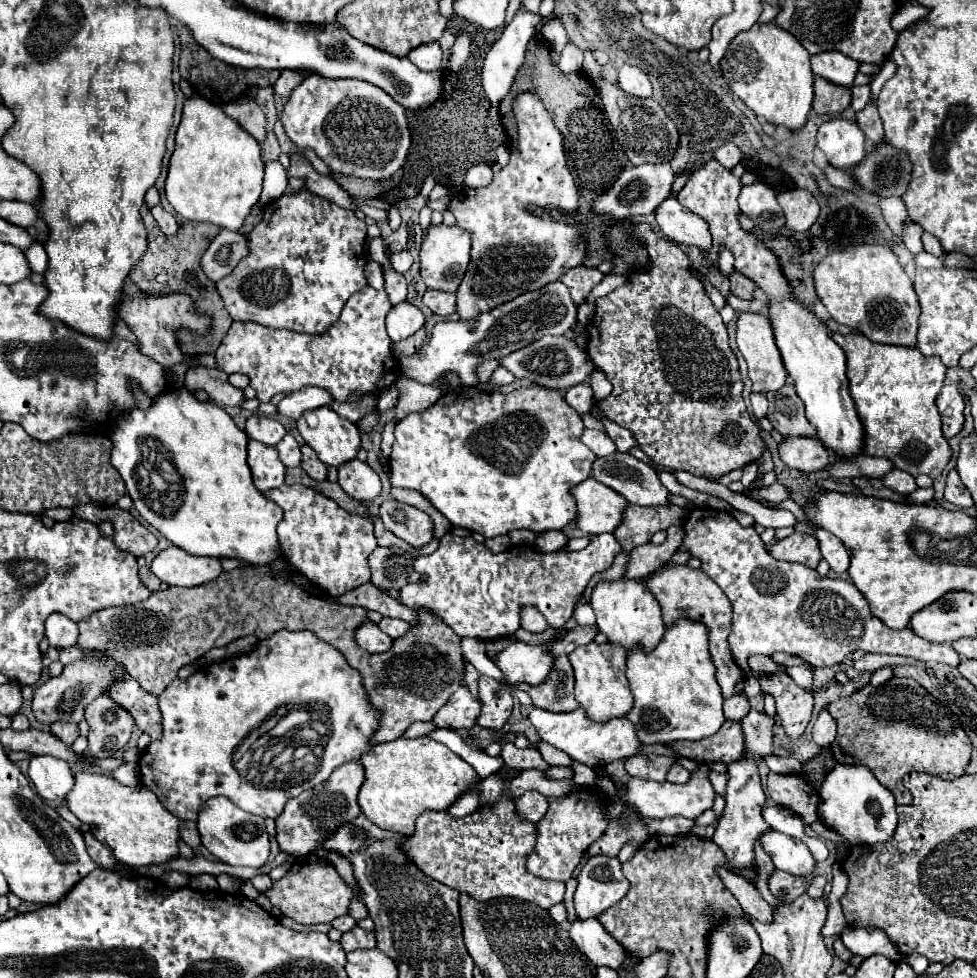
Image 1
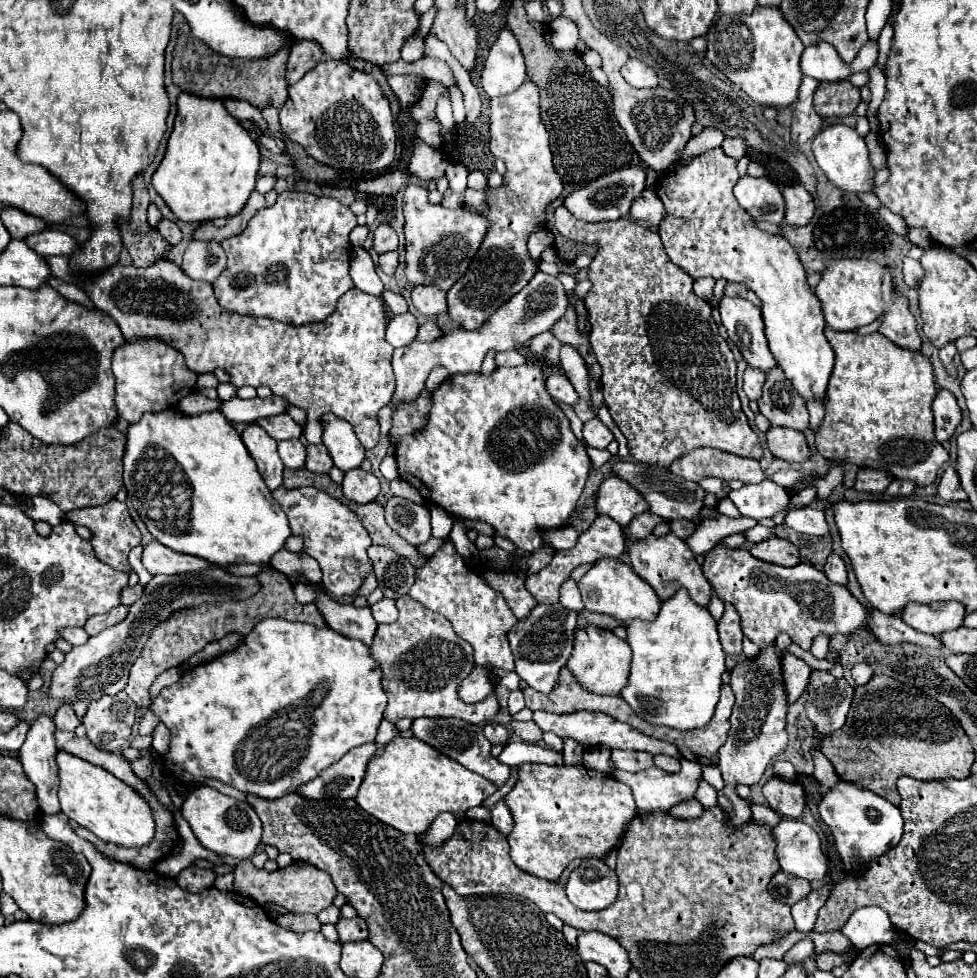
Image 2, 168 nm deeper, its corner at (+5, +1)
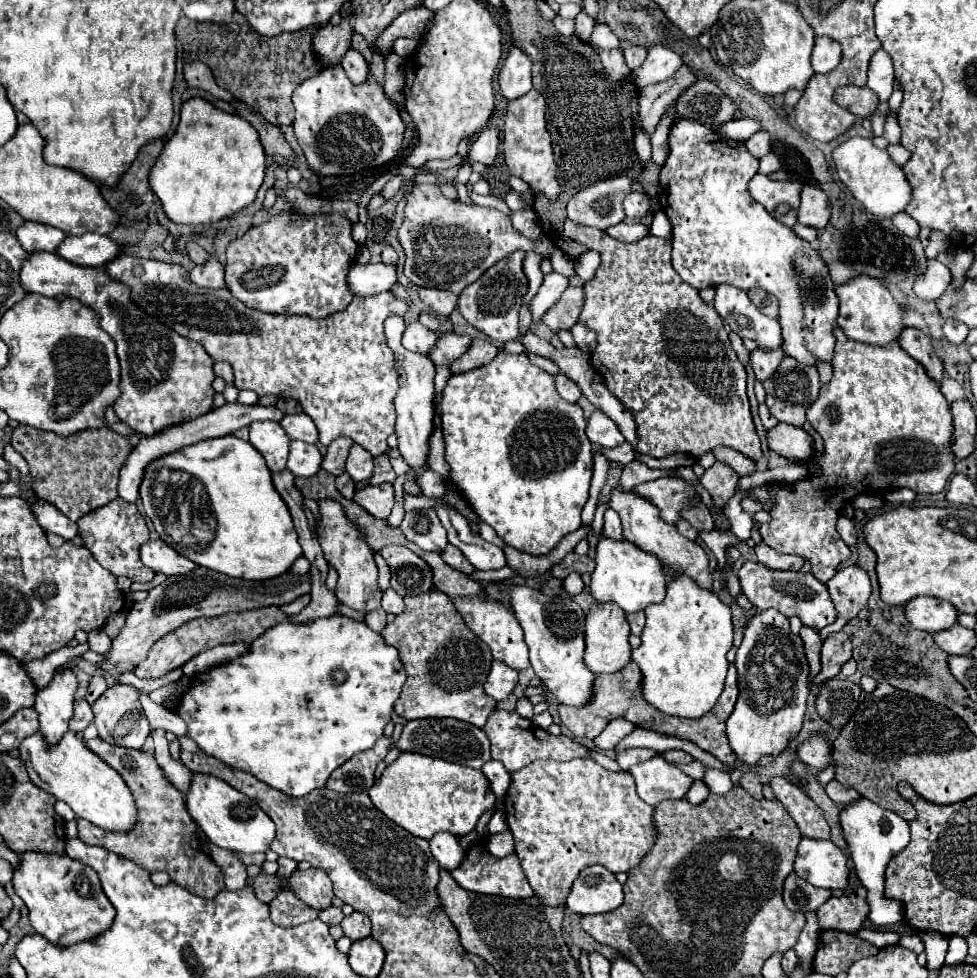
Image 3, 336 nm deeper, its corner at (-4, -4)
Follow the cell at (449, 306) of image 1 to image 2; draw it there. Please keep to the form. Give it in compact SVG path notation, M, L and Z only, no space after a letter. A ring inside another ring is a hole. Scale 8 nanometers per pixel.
M415 286L411 292L411 302L421 314L437 316L447 312L445 292L435 286Z

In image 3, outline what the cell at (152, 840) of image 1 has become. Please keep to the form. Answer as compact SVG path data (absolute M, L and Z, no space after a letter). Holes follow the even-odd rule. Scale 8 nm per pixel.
M68 731L54 747L44 741L42 733L34 733L21 742L18 750L30 781L58 801L68 803L78 819L86 819L108 831L130 831L134 827L138 813L128 785L118 771L84 745L78 733Z

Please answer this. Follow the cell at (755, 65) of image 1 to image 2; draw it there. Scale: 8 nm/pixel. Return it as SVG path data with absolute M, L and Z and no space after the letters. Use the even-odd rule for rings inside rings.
M757 6L751 16L721 16L707 32L707 58L717 70L721 70L735 86L739 86L755 104L771 106L777 110L789 108L799 98L801 68L799 58L803 54L803 44L793 28L779 14L779 8Z

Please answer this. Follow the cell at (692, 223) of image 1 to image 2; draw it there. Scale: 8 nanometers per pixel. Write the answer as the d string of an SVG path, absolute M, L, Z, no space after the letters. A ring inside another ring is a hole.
M647 188L631 206L631 216L635 220L647 220L651 226L661 226L663 214L663 202L653 188Z

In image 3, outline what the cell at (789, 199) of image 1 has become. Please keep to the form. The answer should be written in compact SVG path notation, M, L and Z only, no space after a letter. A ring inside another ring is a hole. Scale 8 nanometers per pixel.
M806 185L802 189L802 203L798 209L798 223L824 229L830 221L830 203L828 195L820 187Z

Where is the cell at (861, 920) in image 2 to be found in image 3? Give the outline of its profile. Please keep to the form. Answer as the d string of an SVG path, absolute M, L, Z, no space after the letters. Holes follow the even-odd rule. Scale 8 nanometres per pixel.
M858 799L856 803L848 805L840 813L840 823L842 823L844 837L848 841L848 849L850 849L852 861L854 861L856 875L868 891L866 901L870 907L870 915L868 915L870 921L876 925L894 925L894 923L902 921L904 919L902 903L884 895L884 871L886 871L888 861L910 843L908 823L900 815L896 815L888 809L882 809L868 799Z

